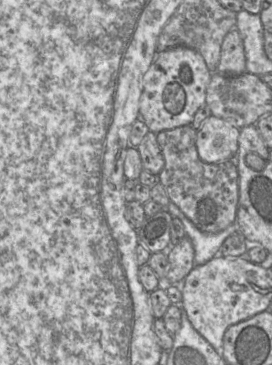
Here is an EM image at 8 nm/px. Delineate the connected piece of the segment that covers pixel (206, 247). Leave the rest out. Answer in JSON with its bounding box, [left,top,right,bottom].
[166,202,238,266]

